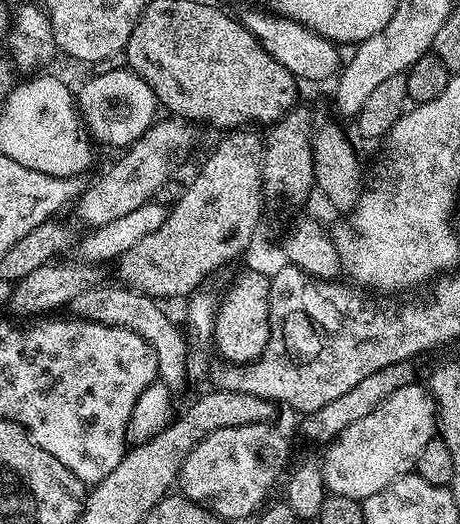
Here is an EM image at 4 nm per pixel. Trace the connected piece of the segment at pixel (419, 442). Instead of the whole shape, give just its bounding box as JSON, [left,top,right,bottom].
[321,383,437,503]

